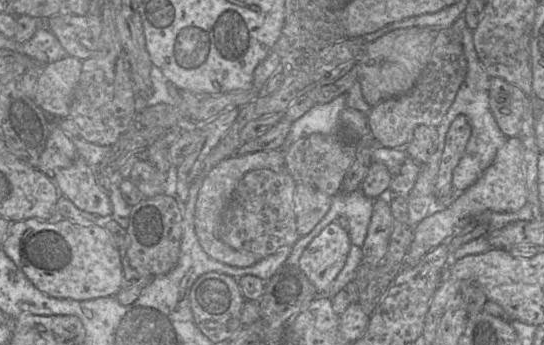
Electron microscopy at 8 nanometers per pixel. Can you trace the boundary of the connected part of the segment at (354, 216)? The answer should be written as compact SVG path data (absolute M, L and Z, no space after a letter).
M360 189L351 193L338 193L331 197L329 211L309 234L314 239L327 225L334 222L339 216L346 215L350 221L348 233L351 245L359 246L362 249L373 212L374 200L365 196Z

